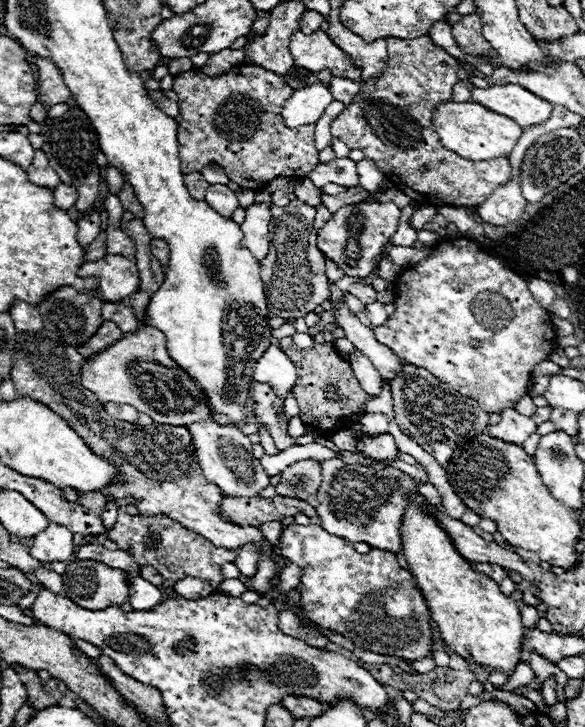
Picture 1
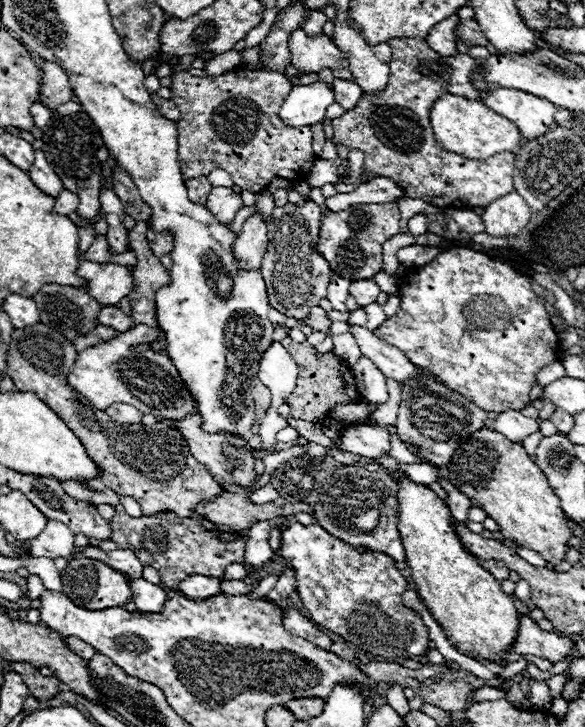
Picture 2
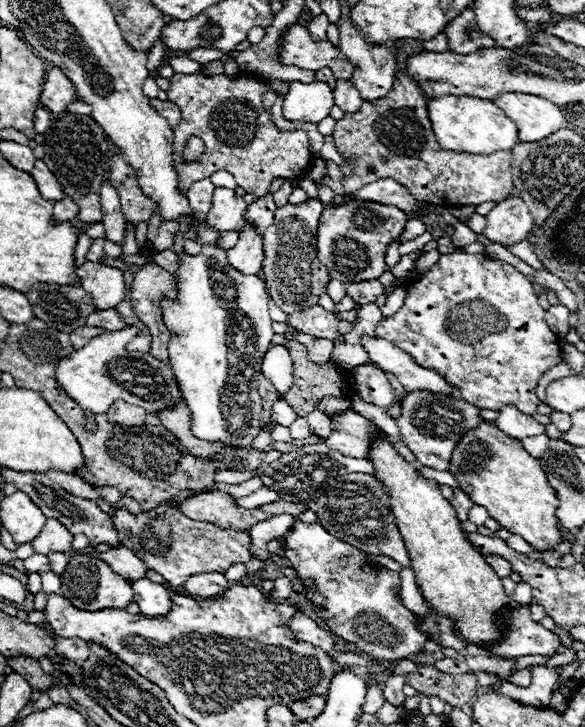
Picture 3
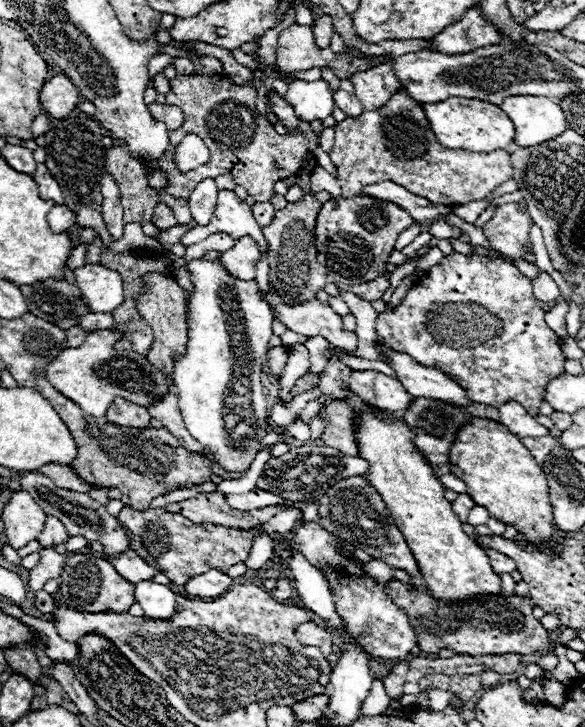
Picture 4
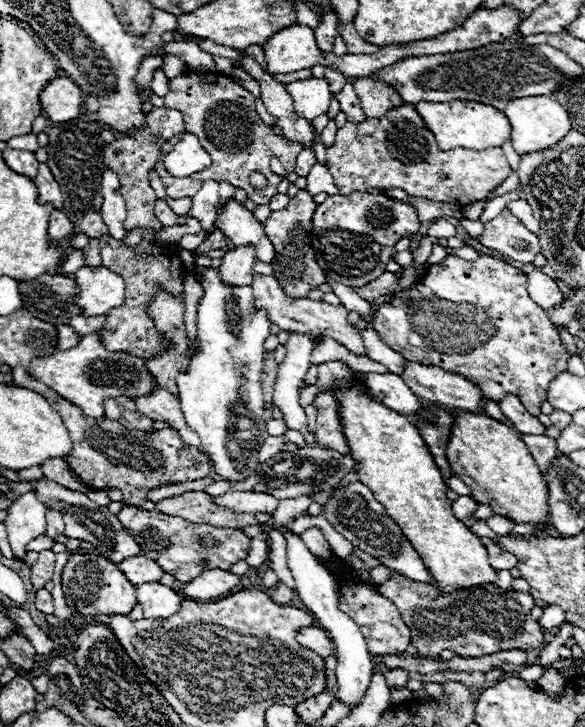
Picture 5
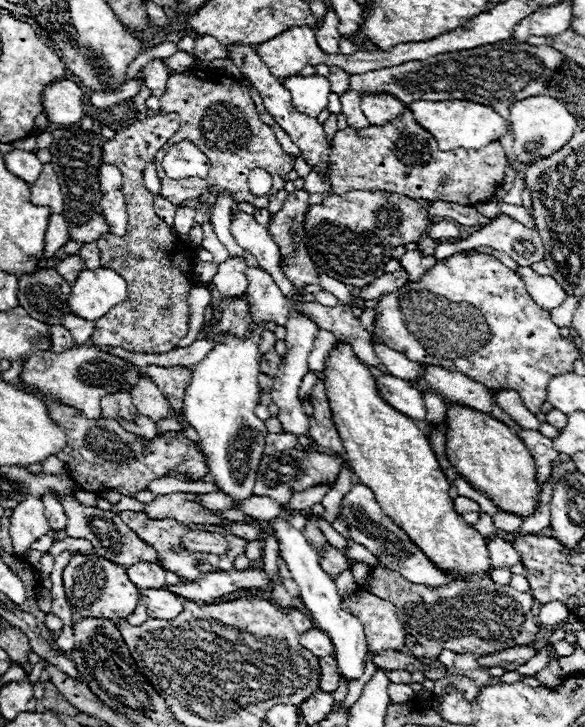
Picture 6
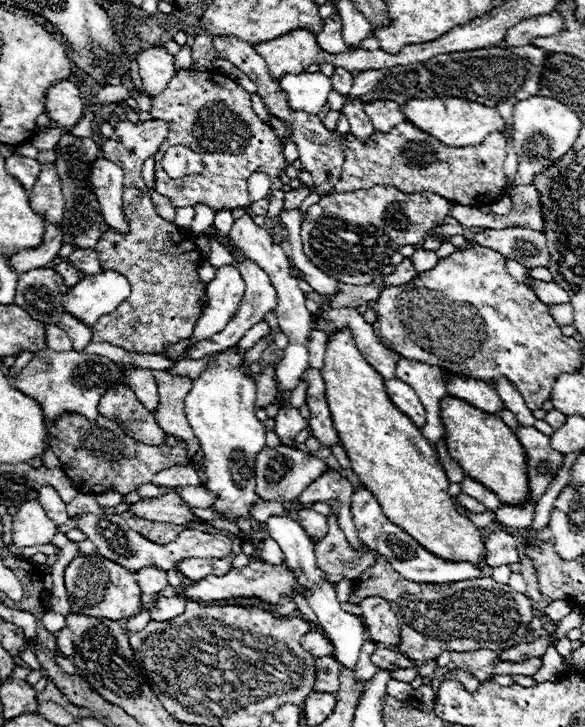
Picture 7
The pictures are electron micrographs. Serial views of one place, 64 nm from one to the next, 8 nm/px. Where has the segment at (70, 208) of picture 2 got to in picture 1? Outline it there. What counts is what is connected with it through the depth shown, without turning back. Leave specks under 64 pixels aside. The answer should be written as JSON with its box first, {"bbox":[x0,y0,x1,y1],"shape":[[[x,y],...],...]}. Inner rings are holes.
{"bbox":[54,182,78,210],"shape":[[[64,182],[54,190],[54,204],[56,204],[60,210],[70,210],[70,208],[74,208],[76,200],[78,200],[76,190],[74,190],[72,186],[66,186]]]}

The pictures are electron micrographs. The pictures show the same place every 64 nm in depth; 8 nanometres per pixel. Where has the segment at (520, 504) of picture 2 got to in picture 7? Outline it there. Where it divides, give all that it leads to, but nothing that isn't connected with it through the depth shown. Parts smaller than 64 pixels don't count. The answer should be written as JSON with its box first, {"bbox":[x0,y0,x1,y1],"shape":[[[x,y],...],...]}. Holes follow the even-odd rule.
{"bbox":[440,396,528,504],"shape":[[[446,396],[440,400],[440,418],[444,426],[444,442],[452,458],[458,458],[466,474],[484,486],[490,486],[502,504],[520,504],[528,496],[526,454],[516,434],[494,414],[482,412],[468,402]]]}

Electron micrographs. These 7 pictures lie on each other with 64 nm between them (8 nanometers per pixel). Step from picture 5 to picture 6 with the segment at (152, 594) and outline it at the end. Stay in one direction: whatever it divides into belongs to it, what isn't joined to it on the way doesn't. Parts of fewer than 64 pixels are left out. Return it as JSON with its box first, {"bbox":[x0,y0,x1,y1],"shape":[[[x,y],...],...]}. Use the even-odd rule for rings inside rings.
{"bbox":[146,590,184,620],"shape":[[[146,590],[146,608],[150,618],[160,618],[160,620],[170,620],[176,618],[182,608],[184,608],[184,598],[170,594],[168,590]]]}

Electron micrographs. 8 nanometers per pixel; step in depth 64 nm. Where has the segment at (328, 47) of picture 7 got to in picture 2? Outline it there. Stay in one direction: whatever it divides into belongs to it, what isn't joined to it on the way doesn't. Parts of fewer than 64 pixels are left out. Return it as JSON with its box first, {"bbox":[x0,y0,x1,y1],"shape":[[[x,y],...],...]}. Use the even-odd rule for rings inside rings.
{"bbox":[302,10,328,36],"shape":[[[312,10],[312,12],[310,12],[310,16],[304,20],[302,28],[306,30],[306,34],[308,34],[308,36],[318,36],[318,34],[322,34],[322,26],[324,26],[326,22],[328,22],[328,18],[326,18],[322,12]]]}

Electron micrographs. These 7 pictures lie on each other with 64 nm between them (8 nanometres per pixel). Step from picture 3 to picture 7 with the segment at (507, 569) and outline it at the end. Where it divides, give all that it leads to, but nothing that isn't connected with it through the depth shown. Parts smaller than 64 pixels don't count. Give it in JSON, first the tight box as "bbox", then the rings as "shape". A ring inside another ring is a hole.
{"bbox":[484,530,518,566],"shape":[[[498,530],[498,532],[492,532],[486,540],[484,540],[484,546],[486,546],[486,564],[488,566],[510,566],[514,562],[518,562],[518,550],[516,550],[516,540],[512,534],[504,532],[504,530]]]}

